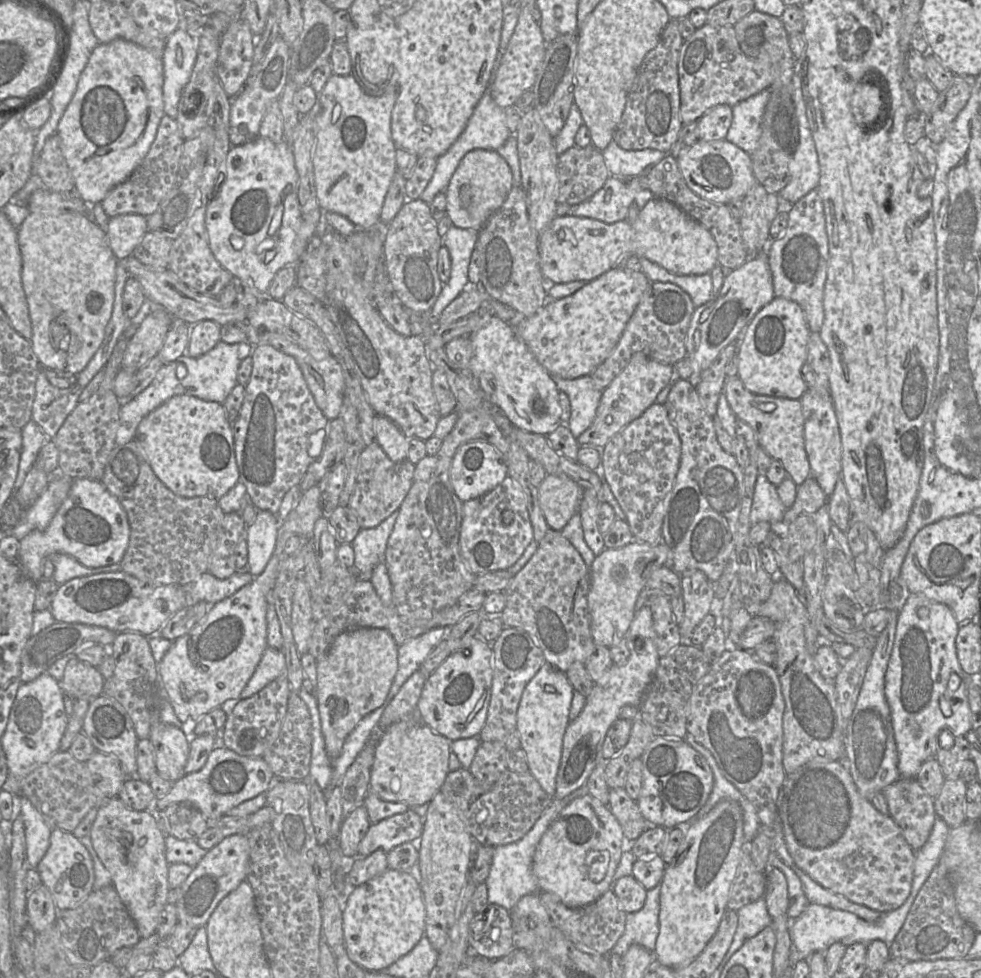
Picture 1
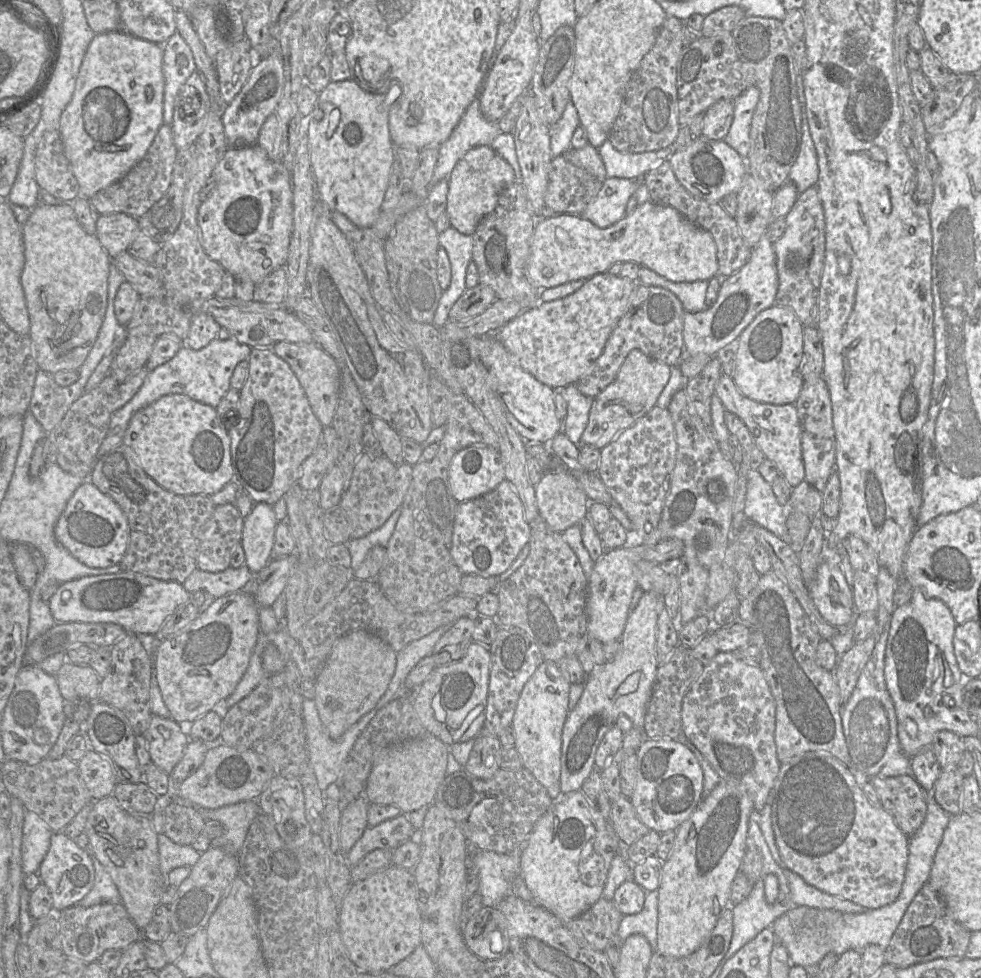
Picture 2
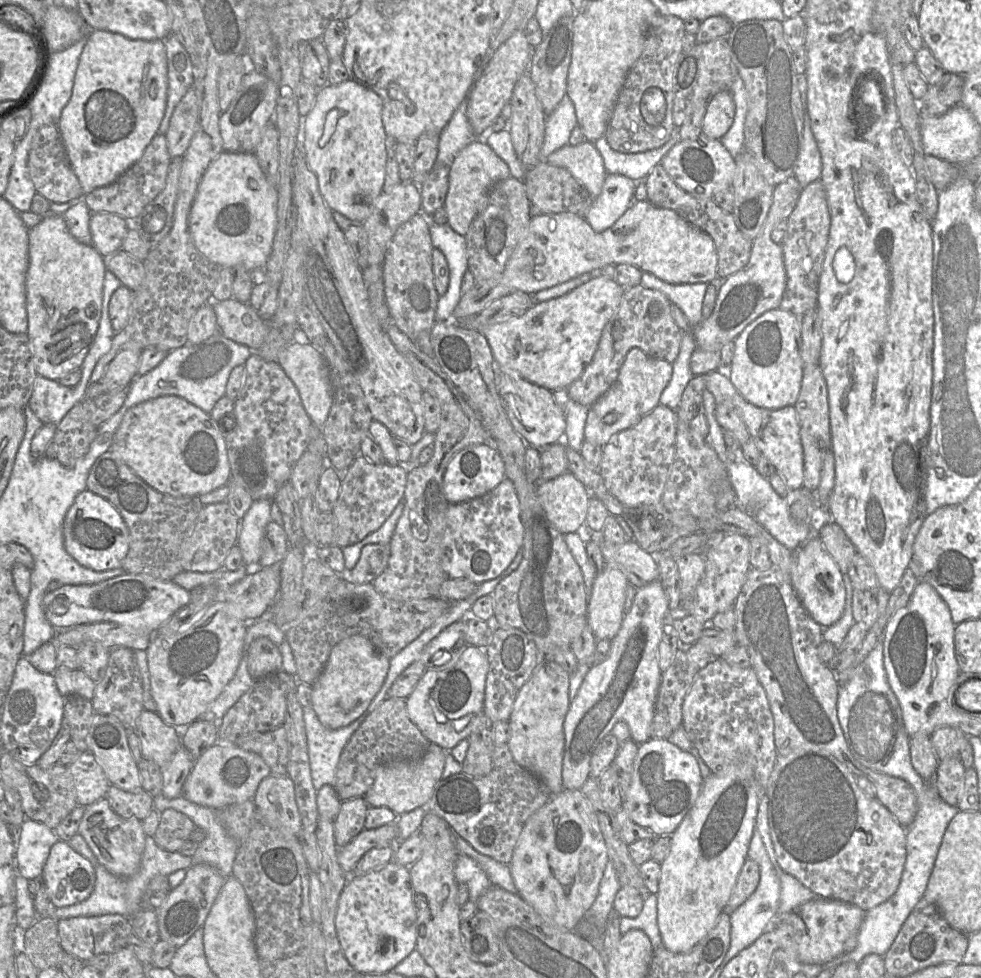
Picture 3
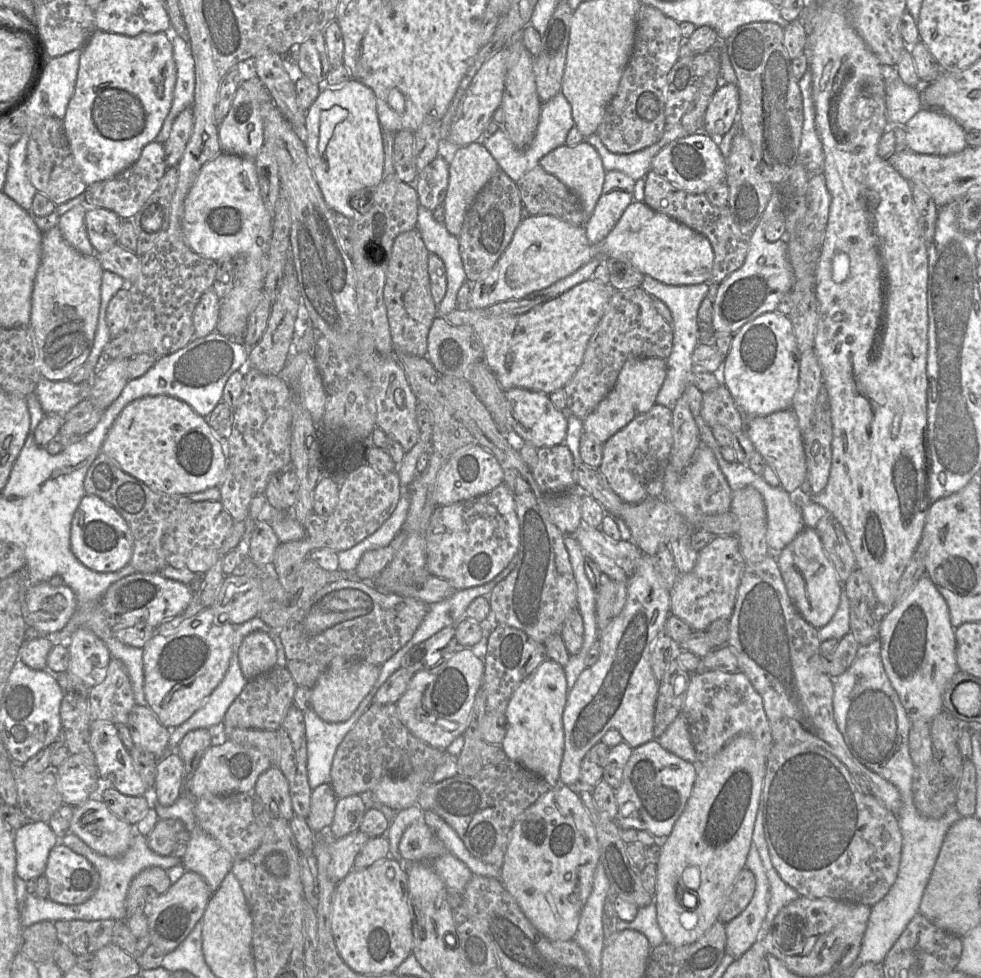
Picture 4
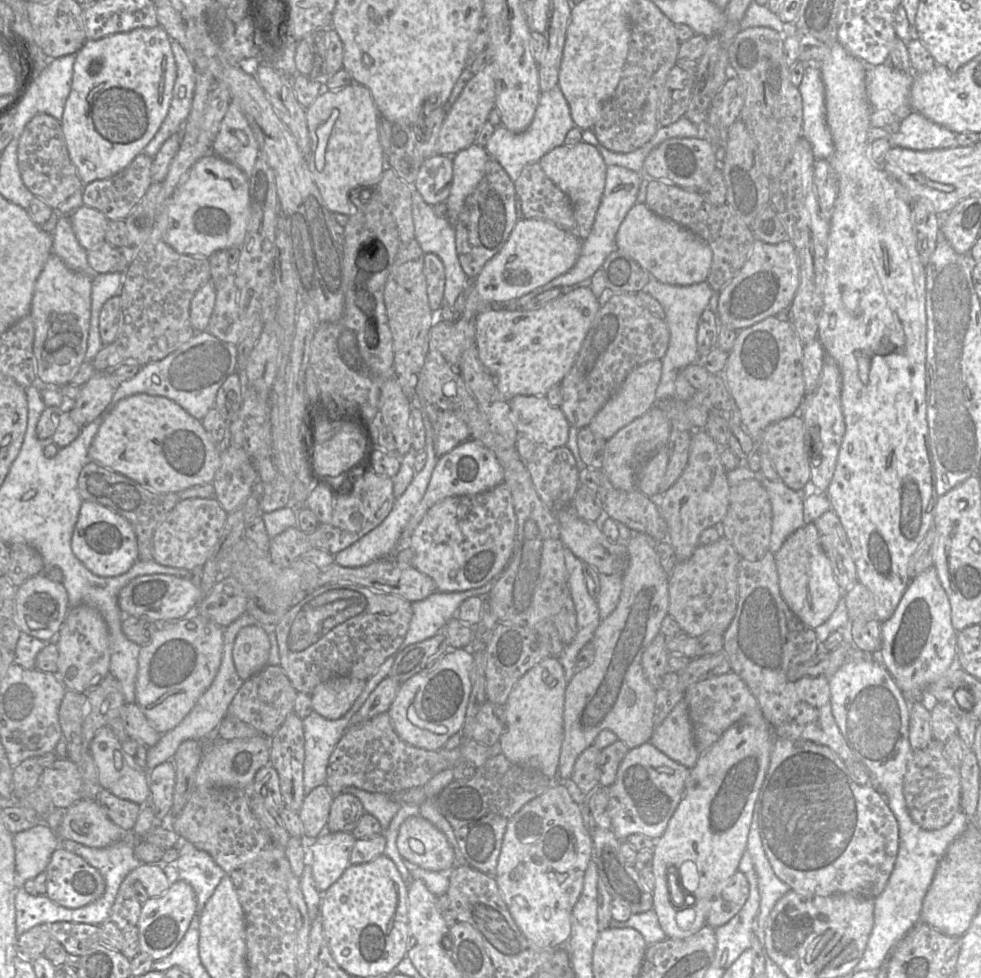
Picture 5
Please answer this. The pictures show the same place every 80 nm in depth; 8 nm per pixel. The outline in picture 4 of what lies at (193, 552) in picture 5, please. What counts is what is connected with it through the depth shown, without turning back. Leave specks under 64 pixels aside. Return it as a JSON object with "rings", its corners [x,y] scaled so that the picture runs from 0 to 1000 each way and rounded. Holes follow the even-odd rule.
{"rings":[[[225,512],[196,513],[179,533],[179,538],[172,540],[166,548],[170,578],[197,586],[210,586],[222,573],[222,564],[239,534]]]}

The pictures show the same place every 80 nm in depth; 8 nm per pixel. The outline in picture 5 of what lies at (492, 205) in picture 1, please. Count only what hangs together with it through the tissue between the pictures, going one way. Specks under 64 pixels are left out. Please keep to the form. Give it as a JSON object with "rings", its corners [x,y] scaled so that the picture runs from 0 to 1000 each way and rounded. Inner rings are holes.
{"rings":[[[485,146],[465,156],[462,163],[462,184],[456,209],[456,226],[464,231],[474,203],[491,183],[499,158]]]}

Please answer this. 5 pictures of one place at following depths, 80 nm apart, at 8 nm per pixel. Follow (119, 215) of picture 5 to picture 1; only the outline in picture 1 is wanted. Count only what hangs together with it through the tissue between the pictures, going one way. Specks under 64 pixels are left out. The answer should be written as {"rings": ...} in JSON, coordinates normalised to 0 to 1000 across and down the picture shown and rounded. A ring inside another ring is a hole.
{"rings":[[[168,117],[145,167],[128,185],[114,192],[103,207],[106,217],[111,222],[123,219],[156,219],[179,188],[189,144],[179,122]]]}

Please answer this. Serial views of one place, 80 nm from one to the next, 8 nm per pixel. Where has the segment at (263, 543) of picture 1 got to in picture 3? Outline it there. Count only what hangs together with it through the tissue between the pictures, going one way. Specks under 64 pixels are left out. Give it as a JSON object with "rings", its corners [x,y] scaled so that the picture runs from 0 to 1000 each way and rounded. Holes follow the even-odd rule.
{"rings":[[[262,510],[245,533],[244,558],[250,578],[264,578],[270,542],[276,533],[275,510]]]}

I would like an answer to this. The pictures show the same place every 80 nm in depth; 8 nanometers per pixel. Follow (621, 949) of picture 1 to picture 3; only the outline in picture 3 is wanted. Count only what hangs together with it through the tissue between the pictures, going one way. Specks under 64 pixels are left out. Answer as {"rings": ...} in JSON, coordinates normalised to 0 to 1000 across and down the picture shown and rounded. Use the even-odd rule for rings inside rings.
{"rings":[[[661,914],[657,917],[653,934],[647,939],[633,938],[632,939],[632,954],[633,956],[642,951],[653,951],[663,960],[666,970],[670,970],[675,966],[670,944],[670,915]]]}

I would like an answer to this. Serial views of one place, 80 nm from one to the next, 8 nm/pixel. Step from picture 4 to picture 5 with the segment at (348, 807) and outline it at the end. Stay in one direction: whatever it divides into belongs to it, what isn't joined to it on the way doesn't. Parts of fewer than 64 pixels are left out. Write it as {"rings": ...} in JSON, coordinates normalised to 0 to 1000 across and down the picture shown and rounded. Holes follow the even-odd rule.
{"rings":[[[356,811],[340,813],[333,848],[337,852],[358,852],[364,846],[371,832],[370,823],[363,814]]]}

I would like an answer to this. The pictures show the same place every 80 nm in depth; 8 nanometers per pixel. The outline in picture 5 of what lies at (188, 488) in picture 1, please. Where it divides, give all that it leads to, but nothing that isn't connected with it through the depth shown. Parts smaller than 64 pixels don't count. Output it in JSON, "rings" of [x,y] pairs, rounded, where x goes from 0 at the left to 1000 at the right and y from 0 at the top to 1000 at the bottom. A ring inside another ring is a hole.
{"rings":[[[151,403],[125,407],[105,428],[90,461],[92,471],[161,504],[181,504],[216,494],[224,478],[224,459],[206,431],[179,411]]]}

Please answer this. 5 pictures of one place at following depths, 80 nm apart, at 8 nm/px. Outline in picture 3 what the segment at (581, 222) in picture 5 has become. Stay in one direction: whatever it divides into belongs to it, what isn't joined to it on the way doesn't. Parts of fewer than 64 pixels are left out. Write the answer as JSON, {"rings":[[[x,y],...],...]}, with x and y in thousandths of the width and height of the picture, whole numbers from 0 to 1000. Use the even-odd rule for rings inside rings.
{"rings":[[[601,144],[586,149],[578,147],[562,156],[557,166],[578,173],[604,203],[612,199],[619,176],[613,157]]]}

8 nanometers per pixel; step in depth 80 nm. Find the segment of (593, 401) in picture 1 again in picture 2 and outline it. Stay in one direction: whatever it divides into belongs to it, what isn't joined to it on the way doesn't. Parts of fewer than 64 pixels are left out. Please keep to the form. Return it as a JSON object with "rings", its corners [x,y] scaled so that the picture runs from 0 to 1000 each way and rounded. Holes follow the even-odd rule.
{"rings":[[[586,393],[567,397],[567,401],[572,402],[578,411],[578,423],[573,429],[573,442],[583,453],[591,456],[606,408],[592,403]]]}

